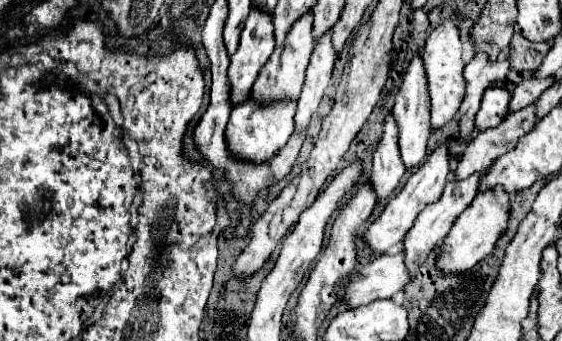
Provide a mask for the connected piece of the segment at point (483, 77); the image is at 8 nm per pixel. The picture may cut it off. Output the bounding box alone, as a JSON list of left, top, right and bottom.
[460,49,510,141]

